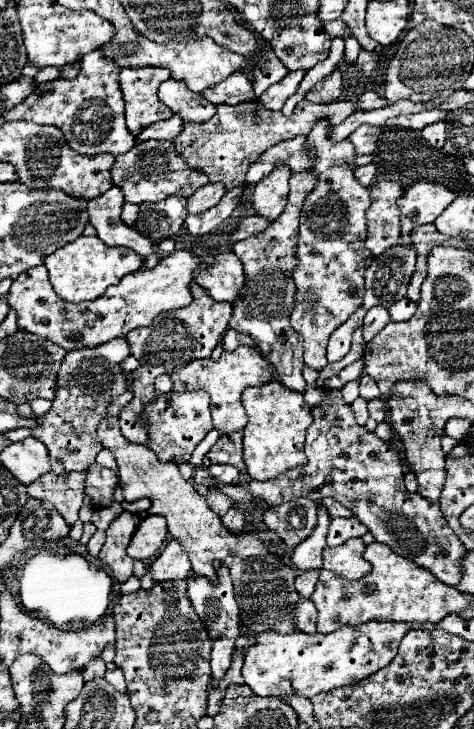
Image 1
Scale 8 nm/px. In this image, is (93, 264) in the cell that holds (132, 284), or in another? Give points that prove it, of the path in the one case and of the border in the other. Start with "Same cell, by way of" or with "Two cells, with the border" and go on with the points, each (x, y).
Two cells, with the border (98, 298), (104, 295), (109, 287), (117, 286), (121, 279), (125, 278), (125, 275), (138, 271), (144, 264)

